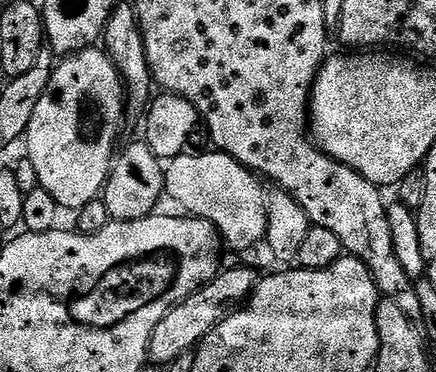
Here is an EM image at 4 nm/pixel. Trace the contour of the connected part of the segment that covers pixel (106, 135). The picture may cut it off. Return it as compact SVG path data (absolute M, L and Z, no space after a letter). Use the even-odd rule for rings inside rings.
M96 46L75 52L59 63L48 85L43 85L38 106L30 119L26 133L29 161L34 162L34 174L38 174L40 187L50 194L59 207L81 208L103 193L104 184L112 173L112 161L118 152L116 139L120 136L120 127L126 124L125 84L108 53Z

